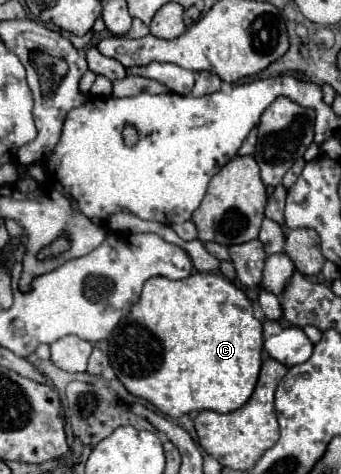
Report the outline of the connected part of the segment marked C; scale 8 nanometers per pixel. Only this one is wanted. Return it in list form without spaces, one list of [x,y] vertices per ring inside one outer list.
[[[194,273],[186,279],[180,281],[172,281],[166,277],[150,277],[144,283],[142,295],[138,299],[138,303],[132,307],[132,311],[118,323],[118,327],[112,331],[112,335],[108,337],[108,357],[110,357],[110,365],[116,373],[116,377],[120,379],[120,383],[128,389],[130,395],[146,399],[148,403],[152,403],[158,411],[162,411],[164,415],[178,419],[190,411],[218,411],[218,413],[230,413],[240,409],[252,395],[256,381],[258,381],[258,373],[260,373],[260,365],[262,365],[262,347],[264,347],[264,337],[262,337],[262,323],[254,317],[252,305],[248,301],[248,297],[244,295],[242,289],[238,289],[234,283],[230,283],[228,279],[224,279],[220,273]]]

